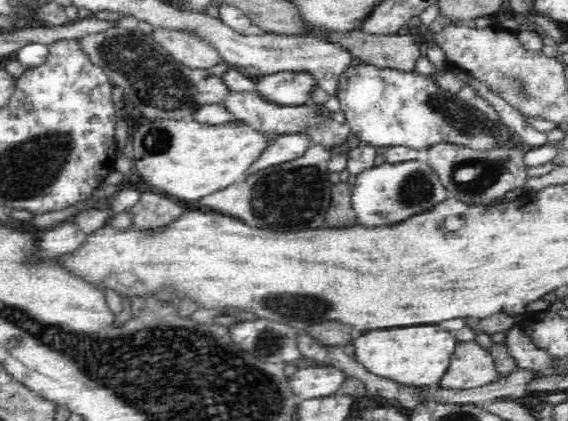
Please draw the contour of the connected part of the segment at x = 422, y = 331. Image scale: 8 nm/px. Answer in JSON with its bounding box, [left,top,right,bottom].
[352,327,458,387]

